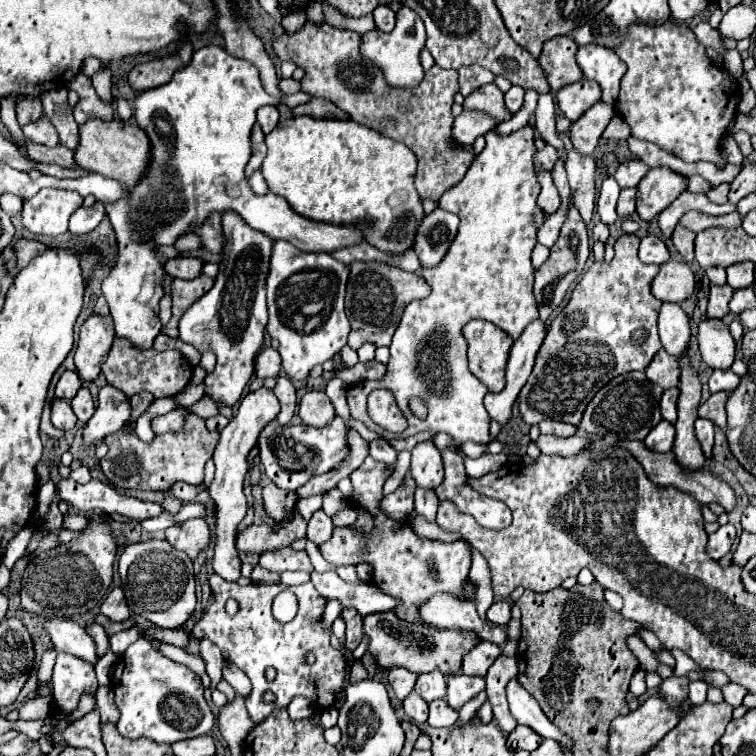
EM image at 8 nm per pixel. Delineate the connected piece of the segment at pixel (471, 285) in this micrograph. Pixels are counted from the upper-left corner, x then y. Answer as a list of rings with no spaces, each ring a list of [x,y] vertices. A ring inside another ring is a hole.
[[[524,126],[520,130],[516,130],[510,136],[498,136],[494,130],[490,130],[486,136],[486,148],[474,158],[472,166],[468,168],[466,176],[452,186],[448,192],[444,192],[444,196],[440,198],[440,208],[454,212],[460,216],[460,228],[458,228],[458,236],[452,242],[452,248],[448,250],[448,256],[436,266],[436,268],[424,268],[422,276],[426,278],[426,282],[432,288],[432,294],[424,300],[414,300],[406,306],[400,326],[394,334],[394,340],[390,344],[390,360],[386,366],[386,374],[382,380],[364,380],[358,382],[354,386],[348,388],[348,406],[352,412],[352,418],[362,422],[366,428],[374,430],[376,434],[394,440],[394,438],[408,438],[412,434],[418,432],[446,432],[448,436],[452,436],[456,450],[442,450],[442,462],[444,462],[444,482],[434,490],[438,500],[450,500],[456,504],[458,512],[462,514],[470,514],[482,528],[490,528],[490,530],[502,530],[508,528],[512,522],[512,512],[504,502],[486,498],[484,494],[476,492],[470,484],[468,484],[468,474],[464,468],[464,458],[466,454],[462,452],[462,444],[466,440],[472,442],[480,442],[486,444],[490,442],[488,438],[488,426],[490,426],[490,416],[484,408],[484,396],[486,396],[486,386],[470,372],[468,368],[468,342],[462,336],[462,326],[474,318],[480,320],[494,320],[494,324],[504,330],[506,334],[510,334],[510,338],[518,340],[520,334],[524,332],[524,328],[538,318],[538,310],[536,310],[536,300],[532,294],[532,284],[534,284],[534,274],[536,268],[532,266],[532,250],[538,244],[538,230],[544,224],[544,210],[538,206],[538,194],[540,194],[540,184],[534,176],[534,154],[536,154],[536,146],[534,146],[534,130],[530,126]],[[442,334],[444,346],[442,346],[442,358],[446,360],[446,366],[450,368],[450,380],[446,382],[446,388],[436,390],[430,388],[430,382],[420,374],[420,370],[416,370],[416,364],[420,362],[420,358],[428,356],[428,346],[432,346],[432,336]],[[372,388],[388,388],[394,392],[396,402],[400,406],[400,410],[406,414],[408,418],[408,428],[394,436],[388,434],[384,428],[381,428],[370,420],[367,412],[367,397],[368,392]],[[410,398],[422,398],[424,404],[428,406],[428,416],[426,418],[418,418],[414,416],[414,412],[410,410]]]

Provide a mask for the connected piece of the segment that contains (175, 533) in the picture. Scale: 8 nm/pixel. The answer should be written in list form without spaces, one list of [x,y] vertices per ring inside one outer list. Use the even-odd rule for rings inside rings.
[[[194,518],[184,522],[182,526],[170,526],[166,530],[166,540],[186,552],[188,556],[192,556],[192,560],[196,560],[196,556],[210,544],[210,528],[206,520]]]

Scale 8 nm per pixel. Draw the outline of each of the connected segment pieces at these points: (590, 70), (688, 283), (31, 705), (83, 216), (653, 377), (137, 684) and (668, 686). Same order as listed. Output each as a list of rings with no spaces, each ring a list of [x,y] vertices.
[[[588,44],[588,46],[578,48],[576,60],[584,76],[600,84],[602,100],[606,104],[614,104],[618,100],[620,82],[626,72],[626,66],[616,56],[616,52],[598,44]]]
[[[668,260],[652,280],[652,294],[662,302],[684,302],[694,292],[694,274],[684,262]]]
[[[32,698],[20,706],[20,720],[42,720],[48,716],[48,708],[52,708],[52,698]]]
[[[98,202],[92,208],[78,208],[70,216],[70,232],[72,234],[88,234],[102,222],[102,218],[104,218],[104,206]]]
[[[664,348],[652,358],[652,362],[646,368],[646,378],[658,386],[666,388],[674,388],[680,384],[680,364],[678,360],[672,360],[672,356],[668,356],[668,352],[664,352]]]
[[[136,640],[122,654],[114,674],[114,694],[122,714],[116,726],[126,738],[150,738],[158,744],[174,744],[210,734],[214,726],[214,714],[204,700],[204,686],[198,674],[162,656],[146,640]]]
[[[672,676],[660,684],[658,692],[670,706],[677,708],[688,697],[688,684],[687,677]]]

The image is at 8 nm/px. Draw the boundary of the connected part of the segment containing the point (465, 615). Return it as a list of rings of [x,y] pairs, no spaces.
[[[438,592],[430,600],[422,602],[418,606],[418,614],[424,622],[430,622],[434,626],[444,626],[444,628],[464,628],[464,630],[474,630],[482,640],[490,640],[498,644],[500,648],[506,642],[506,632],[498,626],[490,628],[486,626],[476,608],[474,602],[462,596],[454,596],[448,592]]]

